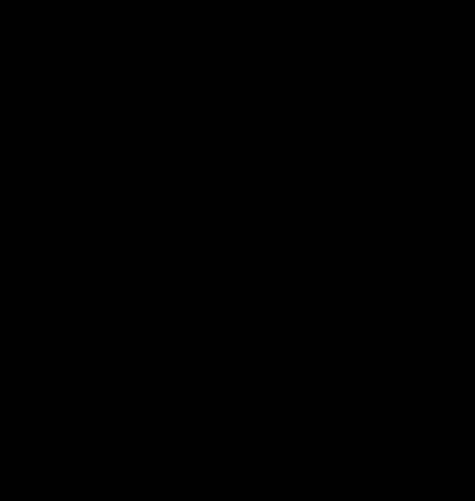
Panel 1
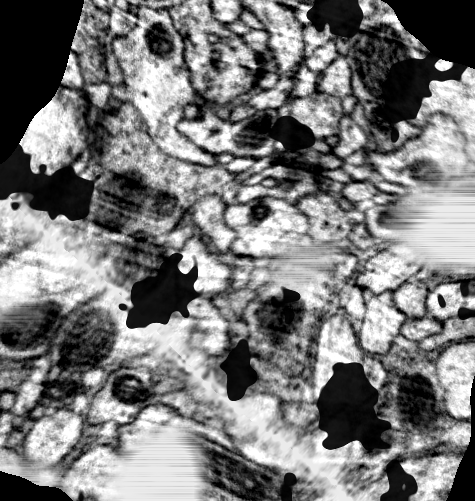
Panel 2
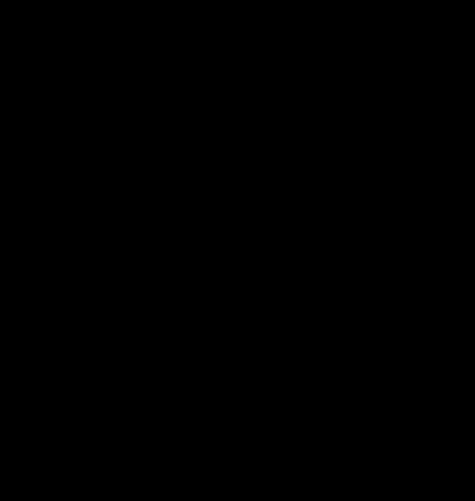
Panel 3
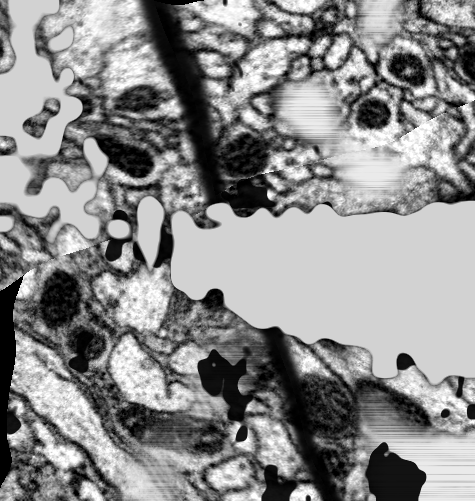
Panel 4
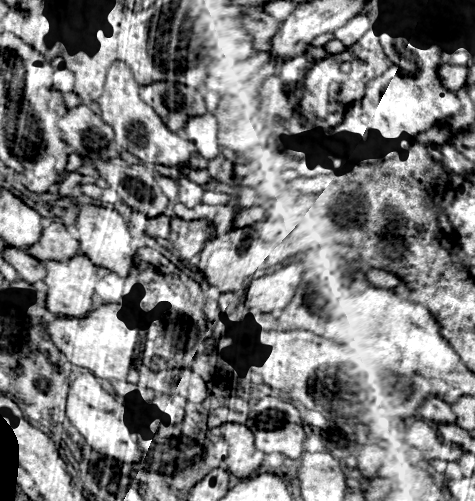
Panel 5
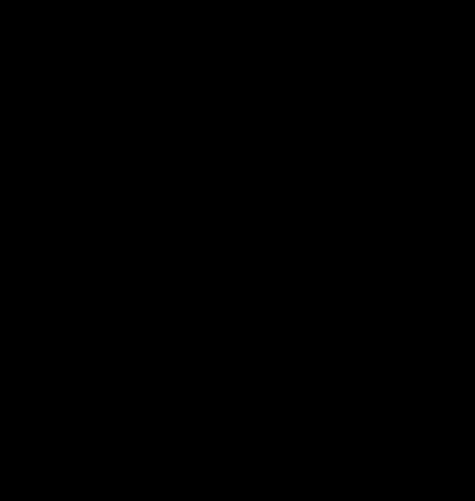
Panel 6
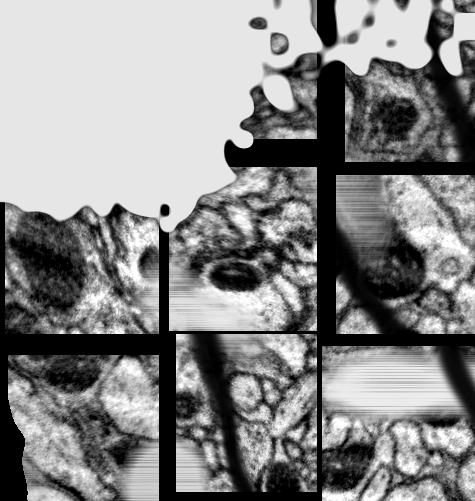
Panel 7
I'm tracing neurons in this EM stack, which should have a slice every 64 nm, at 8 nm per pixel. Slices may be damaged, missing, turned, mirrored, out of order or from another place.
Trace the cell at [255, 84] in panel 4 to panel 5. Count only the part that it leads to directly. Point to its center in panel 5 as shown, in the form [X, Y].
[311, 20]

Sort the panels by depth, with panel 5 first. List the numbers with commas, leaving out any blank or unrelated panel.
5, 2, 4, 7

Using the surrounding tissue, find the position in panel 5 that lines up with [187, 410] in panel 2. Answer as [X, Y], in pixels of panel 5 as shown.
[215, 422]

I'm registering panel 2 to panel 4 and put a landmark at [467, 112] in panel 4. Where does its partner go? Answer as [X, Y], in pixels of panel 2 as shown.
[117, 28]

